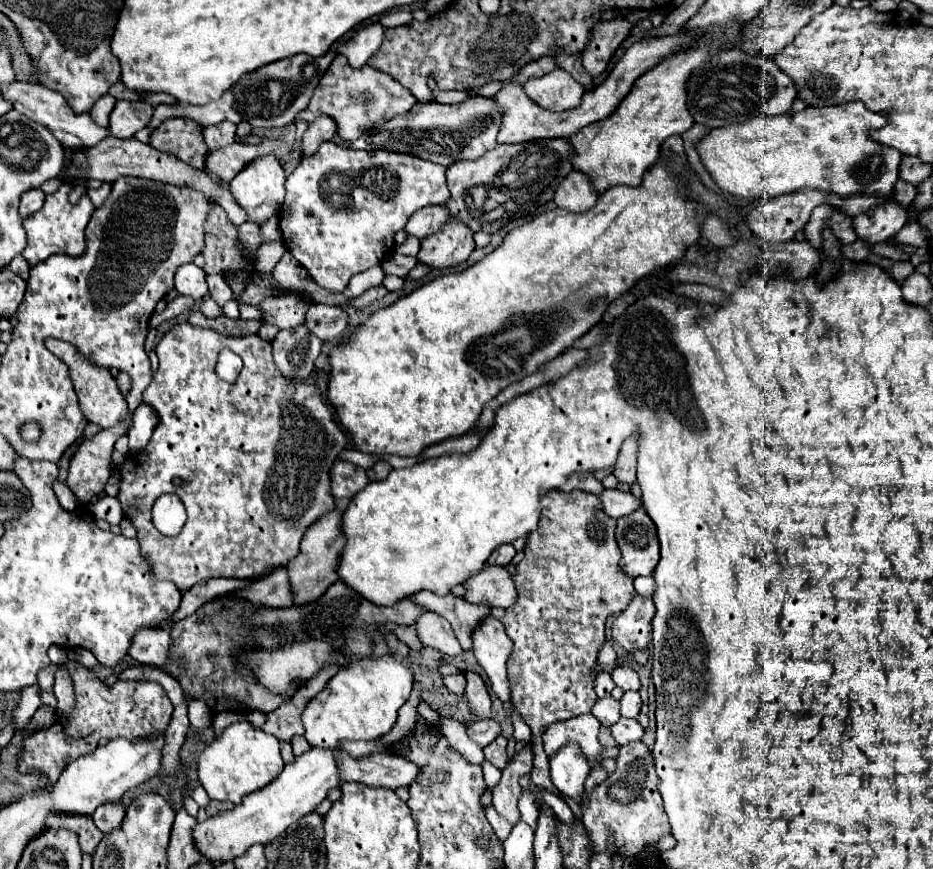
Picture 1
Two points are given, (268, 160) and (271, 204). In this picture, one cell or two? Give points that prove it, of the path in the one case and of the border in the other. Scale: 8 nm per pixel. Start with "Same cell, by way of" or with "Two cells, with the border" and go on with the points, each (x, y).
Same cell, by way of (269, 182)

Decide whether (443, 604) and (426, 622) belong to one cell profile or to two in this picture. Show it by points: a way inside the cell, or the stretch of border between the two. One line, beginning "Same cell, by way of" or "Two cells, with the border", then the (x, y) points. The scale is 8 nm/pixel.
Two cells, with the border (424, 610), (438, 613), (449, 621), (457, 641), (464, 650)

